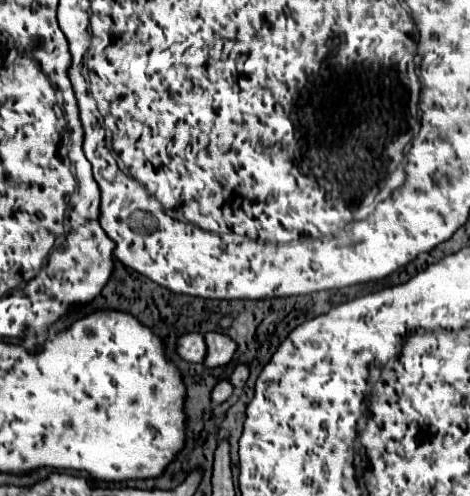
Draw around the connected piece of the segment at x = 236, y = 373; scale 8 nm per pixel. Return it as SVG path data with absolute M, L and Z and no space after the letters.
M243 364L243 366L237 366L237 368L233 370L233 374L229 376L229 382L231 382L233 390L237 390L237 388L243 388L243 384L247 382L247 376L249 376L249 370L247 370L247 366L245 366L245 364Z

